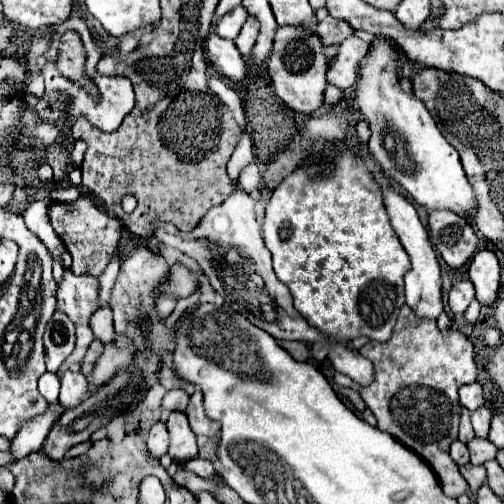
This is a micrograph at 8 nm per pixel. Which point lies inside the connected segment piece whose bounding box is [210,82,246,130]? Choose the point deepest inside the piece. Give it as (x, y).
(232, 99)

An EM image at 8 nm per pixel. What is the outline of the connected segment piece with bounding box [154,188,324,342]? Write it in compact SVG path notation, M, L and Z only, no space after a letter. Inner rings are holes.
M236 188L236 194L232 194L226 202L210 210L192 232L180 232L172 224L158 224L154 236L166 246L172 246L194 258L210 278L214 290L226 300L236 302L252 324L266 330L276 340L324 340L324 336L314 326L310 326L292 306L288 288L276 278L270 252L262 240L262 228L258 226L254 216L254 200L240 188Z

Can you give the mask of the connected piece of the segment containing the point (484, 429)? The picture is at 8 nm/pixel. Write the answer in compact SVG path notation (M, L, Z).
M482 406L476 412L472 412L472 426L474 426L474 432L476 432L478 438L486 438L488 436L490 420L492 420L492 414L490 414L488 406Z

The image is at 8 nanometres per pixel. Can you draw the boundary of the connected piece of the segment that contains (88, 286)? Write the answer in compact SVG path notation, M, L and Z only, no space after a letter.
M66 270L64 282L60 284L58 294L56 294L56 298L58 298L56 308L62 310L64 314L68 314L68 318L74 322L76 348L70 354L70 358L60 366L58 376L62 376L72 362L82 362L90 342L94 340L92 328L90 328L90 316L100 308L98 290L100 290L98 278L94 278L90 274L74 276L70 270Z

